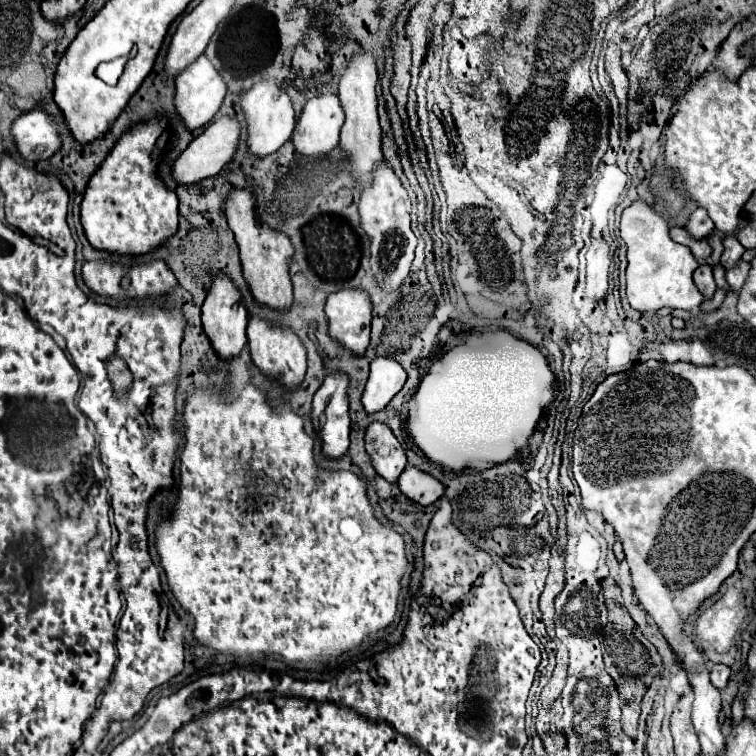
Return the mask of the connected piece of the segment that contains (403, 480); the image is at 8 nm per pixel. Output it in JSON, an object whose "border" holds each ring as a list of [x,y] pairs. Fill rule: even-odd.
{"border":[[[406,467],[398,479],[398,487],[402,491],[402,495],[406,495],[410,501],[428,507],[432,505],[436,499],[440,499],[444,495],[444,487],[438,479],[434,479],[428,473],[418,471],[416,467]]]}

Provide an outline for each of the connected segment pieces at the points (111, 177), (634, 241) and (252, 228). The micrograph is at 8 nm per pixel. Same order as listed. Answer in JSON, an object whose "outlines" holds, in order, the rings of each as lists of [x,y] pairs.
{"outlines":[[[[156,119],[150,123],[140,123],[126,131],[120,141],[114,145],[102,167],[92,175],[84,199],[82,199],[82,227],[86,233],[86,239],[94,249],[118,253],[118,255],[146,255],[150,251],[156,251],[160,245],[164,245],[170,235],[178,231],[178,197],[166,189],[160,179],[156,177],[156,165],[158,159],[154,159],[154,153],[158,149],[162,133],[168,129],[166,119]]],[[[638,199],[622,211],[620,237],[626,243],[626,297],[632,309],[656,313],[662,307],[670,309],[694,309],[704,301],[704,295],[692,281],[692,273],[698,267],[696,257],[686,245],[680,245],[668,235],[668,221],[654,211],[652,205]]],[[[234,189],[226,201],[228,225],[236,235],[240,247],[242,275],[250,287],[250,293],[258,305],[270,309],[290,309],[292,307],[292,283],[288,277],[288,259],[292,257],[292,243],[284,233],[276,233],[266,225],[256,225],[254,217],[254,197],[244,189]]]]}

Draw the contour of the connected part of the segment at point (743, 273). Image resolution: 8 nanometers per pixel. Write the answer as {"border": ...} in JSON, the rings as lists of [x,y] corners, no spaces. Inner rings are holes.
{"border":[[[742,259],[736,261],[736,265],[732,269],[726,271],[726,281],[728,281],[728,285],[730,285],[730,289],[734,293],[738,293],[742,289],[742,285],[744,285],[744,281],[748,277],[748,271],[750,271],[750,263],[746,263]]]}

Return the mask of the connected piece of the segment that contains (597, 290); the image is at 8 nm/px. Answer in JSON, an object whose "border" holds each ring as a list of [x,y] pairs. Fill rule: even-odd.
{"border":[[[602,237],[592,239],[592,247],[586,253],[588,261],[588,275],[586,275],[586,289],[584,295],[594,301],[602,301],[608,291],[608,267],[610,267],[610,255],[608,255],[608,243]]]}

